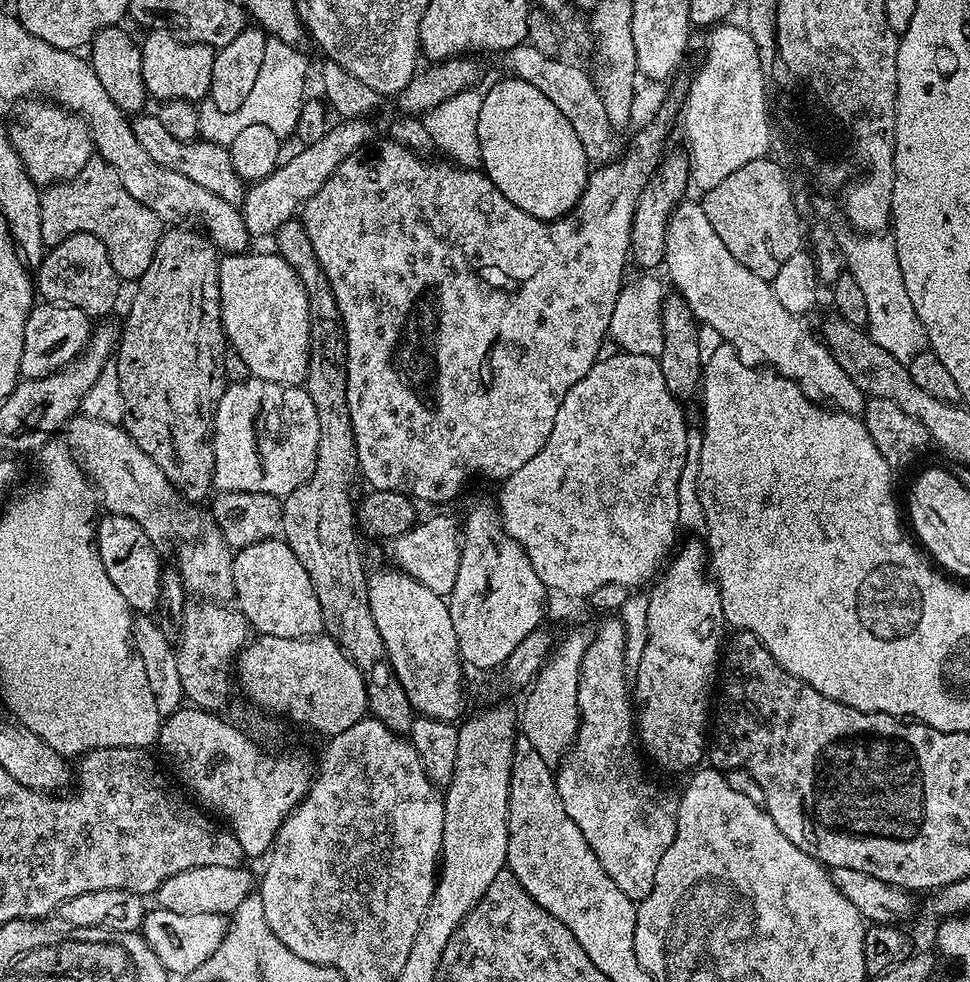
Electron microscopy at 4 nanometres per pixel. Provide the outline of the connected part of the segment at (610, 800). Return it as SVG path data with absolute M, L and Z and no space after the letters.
M604 618L591 633L586 658L582 658L582 670L578 690L580 706L580 729L576 740L568 750L568 755L555 769L558 794L566 814L574 818L574 826L582 830L582 838L590 842L590 850L598 854L602 870L614 878L614 886L622 890L634 902L644 900L650 890L654 890L654 876L658 874L658 864L670 842L676 837L676 815L680 805L677 793L659 788L652 780L644 777L642 752L638 744L636 718L634 715L634 692L630 687L630 665L626 654L626 630L623 619Z

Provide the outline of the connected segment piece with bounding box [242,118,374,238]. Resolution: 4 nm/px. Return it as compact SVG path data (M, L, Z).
M368 118L341 119L336 122L340 124L333 123L328 131L322 134L322 138L318 138L318 142L303 145L299 149L301 152L294 153L289 160L287 157L266 178L255 181L245 191L242 205L244 222L248 228L249 237L268 236L271 232L276 231L279 233L281 231L279 228L295 212L297 215L310 197L318 194L318 190L322 190L326 178L330 178L330 174L334 174L334 170L339 164L346 162L346 158L350 158L350 154L359 152L365 146L371 145L374 137L372 137L370 121L371 119Z

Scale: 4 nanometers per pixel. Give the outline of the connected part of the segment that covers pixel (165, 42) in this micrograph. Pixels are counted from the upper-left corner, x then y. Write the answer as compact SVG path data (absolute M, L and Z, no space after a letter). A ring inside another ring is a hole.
M164 28L154 29L140 44L142 82L146 82L149 97L156 102L169 100L199 102L205 99L212 90L217 49L211 48L209 44L190 44L175 31Z

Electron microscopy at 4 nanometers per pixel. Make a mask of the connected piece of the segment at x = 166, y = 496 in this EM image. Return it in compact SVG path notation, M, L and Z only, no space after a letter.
M77 414L68 421L67 432L68 440L72 443L71 451L78 457L83 471L94 485L103 511L113 516L134 518L134 522L138 522L138 526L142 526L142 530L146 530L150 542L154 542L157 550L164 554L172 551L180 559L178 561L180 577L189 593L209 602L231 601L236 594L234 566L232 565L234 549L228 545L226 538L222 538L222 530L218 530L211 511L204 509L203 512L200 509L203 507L193 506L185 500L176 491L176 487L168 481L166 474L162 474L162 470L158 470L158 464L142 450L142 446L138 446L138 442L134 442L134 438L130 438L128 431L121 425L95 421L94 418Z

